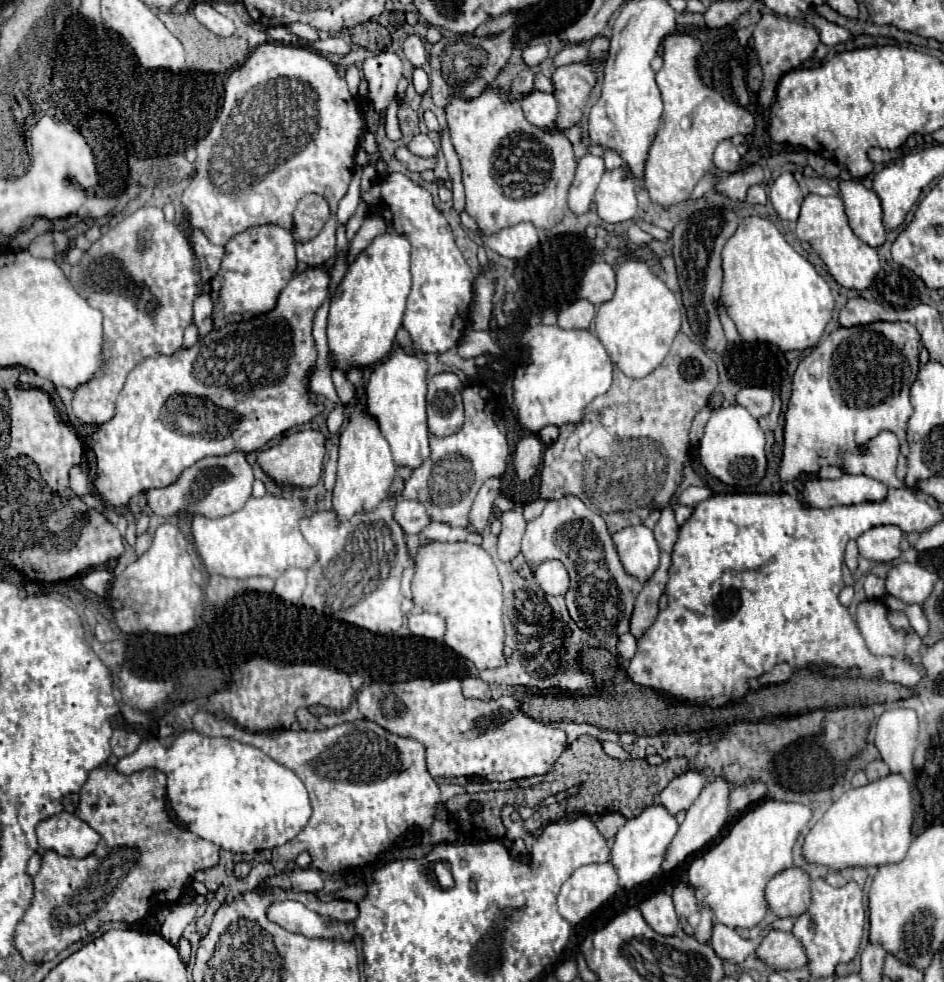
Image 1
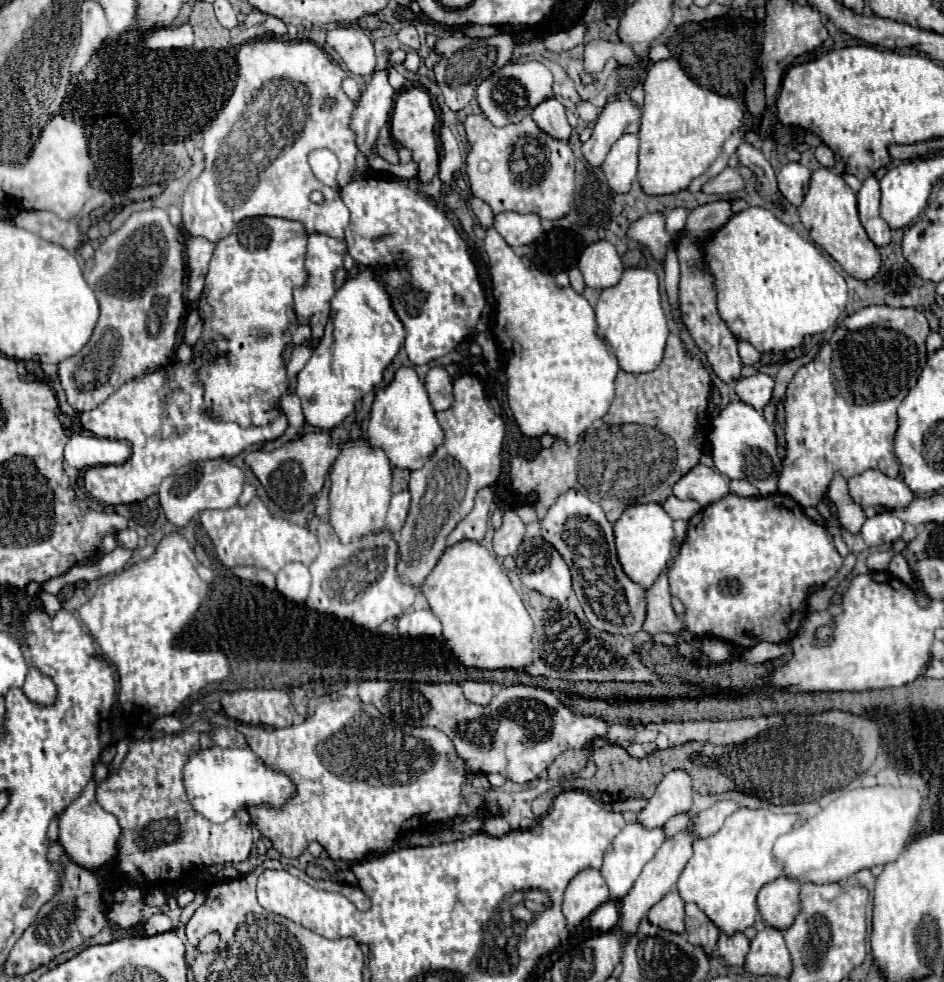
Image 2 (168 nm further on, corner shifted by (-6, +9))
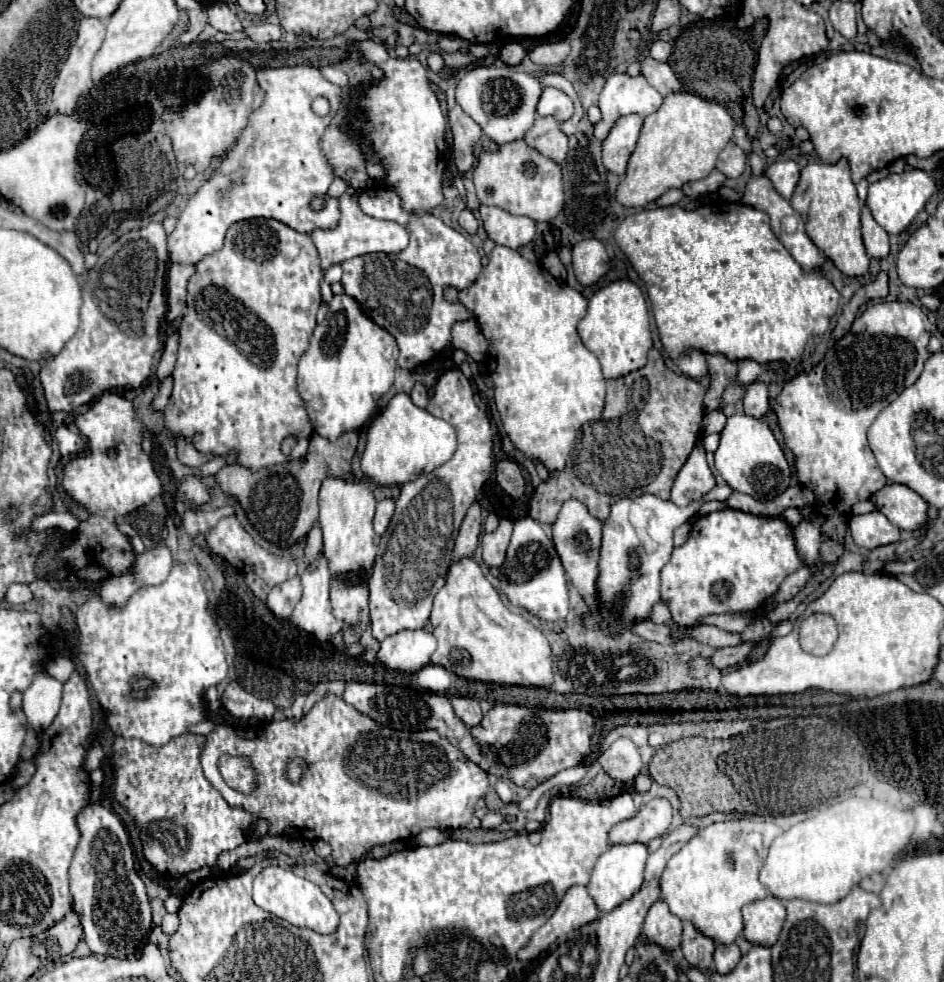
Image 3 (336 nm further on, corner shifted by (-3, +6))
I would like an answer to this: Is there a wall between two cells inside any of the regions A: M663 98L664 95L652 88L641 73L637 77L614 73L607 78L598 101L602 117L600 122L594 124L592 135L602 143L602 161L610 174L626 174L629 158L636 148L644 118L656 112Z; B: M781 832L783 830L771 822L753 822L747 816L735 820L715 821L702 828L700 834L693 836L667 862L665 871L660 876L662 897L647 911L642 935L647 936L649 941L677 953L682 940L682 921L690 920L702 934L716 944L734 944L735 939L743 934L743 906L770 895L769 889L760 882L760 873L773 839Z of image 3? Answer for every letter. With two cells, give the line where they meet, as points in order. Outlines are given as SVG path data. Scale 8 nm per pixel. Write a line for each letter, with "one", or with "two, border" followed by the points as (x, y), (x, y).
A: two, border (643, 119), (636, 113), (622, 116), (601, 142)
B: two, border (660, 898), (670, 910), (682, 920)

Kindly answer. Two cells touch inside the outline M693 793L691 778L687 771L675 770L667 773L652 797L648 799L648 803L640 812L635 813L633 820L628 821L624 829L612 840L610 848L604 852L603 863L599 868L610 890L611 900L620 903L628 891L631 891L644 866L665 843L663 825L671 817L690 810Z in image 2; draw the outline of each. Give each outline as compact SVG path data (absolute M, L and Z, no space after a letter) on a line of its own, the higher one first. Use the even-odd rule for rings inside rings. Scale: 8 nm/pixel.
M687 771L667 773L658 788L648 799L633 821L648 829L663 828L663 825L679 813L687 813L693 803L693 787Z
M630 820L624 829L616 835L616 838L612 840L610 848L604 852L603 863L599 868L610 890L611 900L620 903L628 891L631 891L632 885L636 882L636 878L640 875L644 866L665 843L664 833L663 828L648 829Z

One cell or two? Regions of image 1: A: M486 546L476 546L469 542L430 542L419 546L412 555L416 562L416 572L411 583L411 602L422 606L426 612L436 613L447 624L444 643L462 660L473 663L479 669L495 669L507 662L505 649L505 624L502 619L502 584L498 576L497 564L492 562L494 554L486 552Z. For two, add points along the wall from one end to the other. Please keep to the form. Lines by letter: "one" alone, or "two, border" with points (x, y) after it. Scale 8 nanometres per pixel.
A: one

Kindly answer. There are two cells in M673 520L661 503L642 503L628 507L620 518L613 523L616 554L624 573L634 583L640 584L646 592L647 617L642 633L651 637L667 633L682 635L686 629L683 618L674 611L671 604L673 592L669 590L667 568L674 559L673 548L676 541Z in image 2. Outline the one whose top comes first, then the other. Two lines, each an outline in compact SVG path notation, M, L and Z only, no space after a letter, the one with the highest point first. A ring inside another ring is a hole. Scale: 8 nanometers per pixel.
M642 503L628 507L613 523L616 554L624 573L644 590L652 588L658 576L667 570L674 559L676 541L673 520L661 503Z
M664 570L652 588L645 590L647 599L647 617L642 633L651 637L655 634L667 633L682 635L686 629L683 618L674 611L671 604L673 592L669 590L667 570Z

